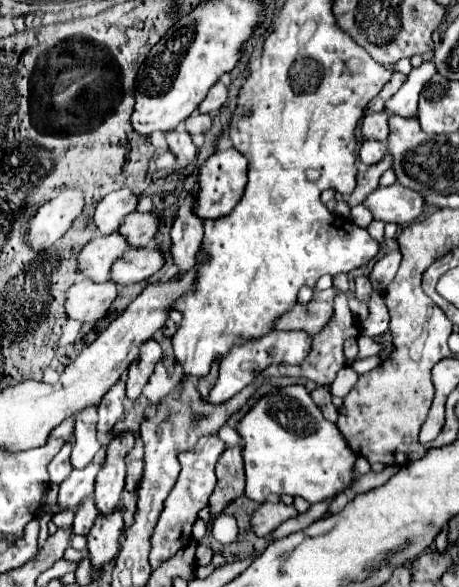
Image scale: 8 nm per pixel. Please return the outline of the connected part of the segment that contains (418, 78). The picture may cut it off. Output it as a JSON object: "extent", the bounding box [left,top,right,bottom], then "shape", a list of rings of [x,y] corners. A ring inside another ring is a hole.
{"extent":[386,61,438,115],"shape":[[[424,61],[420,67],[416,67],[408,75],[408,81],[400,87],[400,91],[386,103],[386,111],[396,113],[396,115],[416,115],[418,95],[420,95],[424,83],[436,73],[438,71],[436,71],[434,61]]]}

